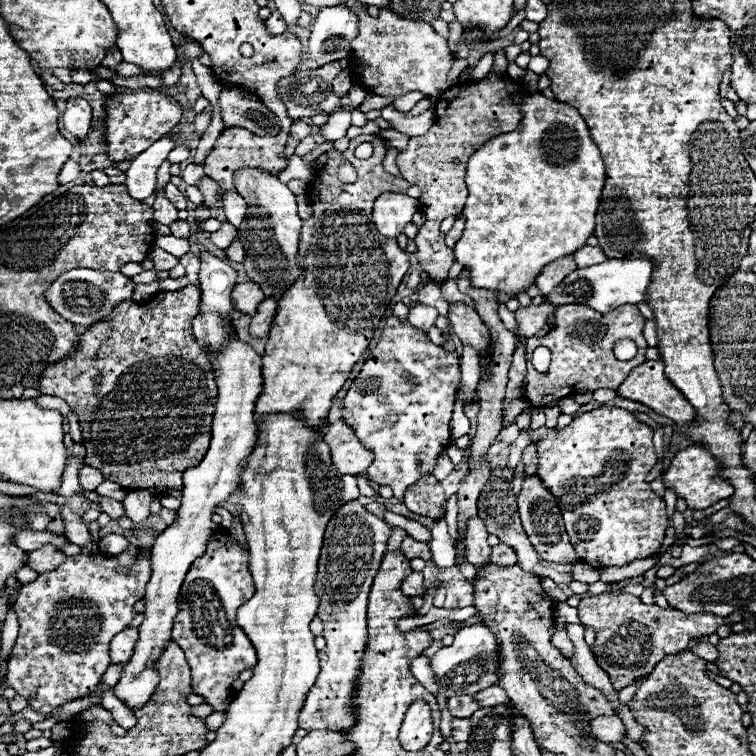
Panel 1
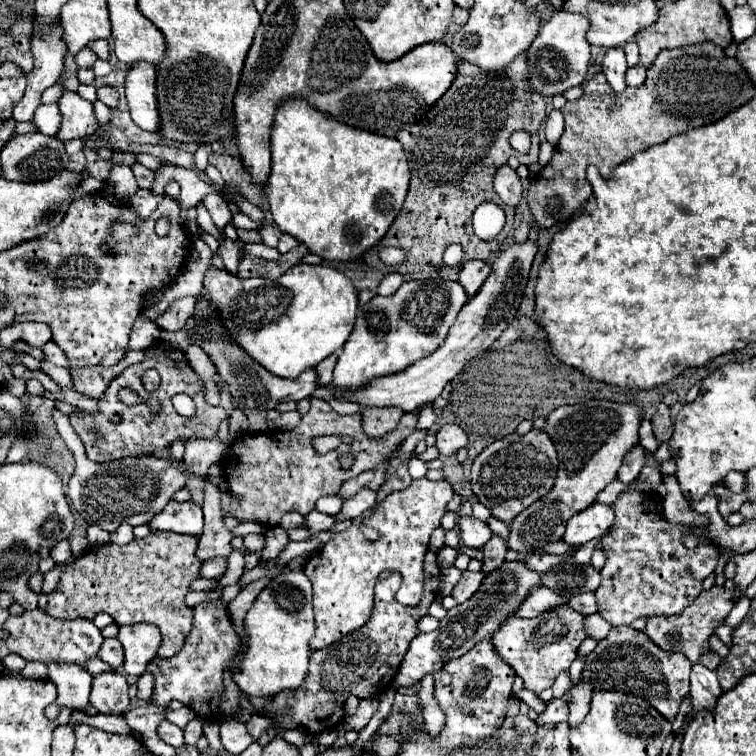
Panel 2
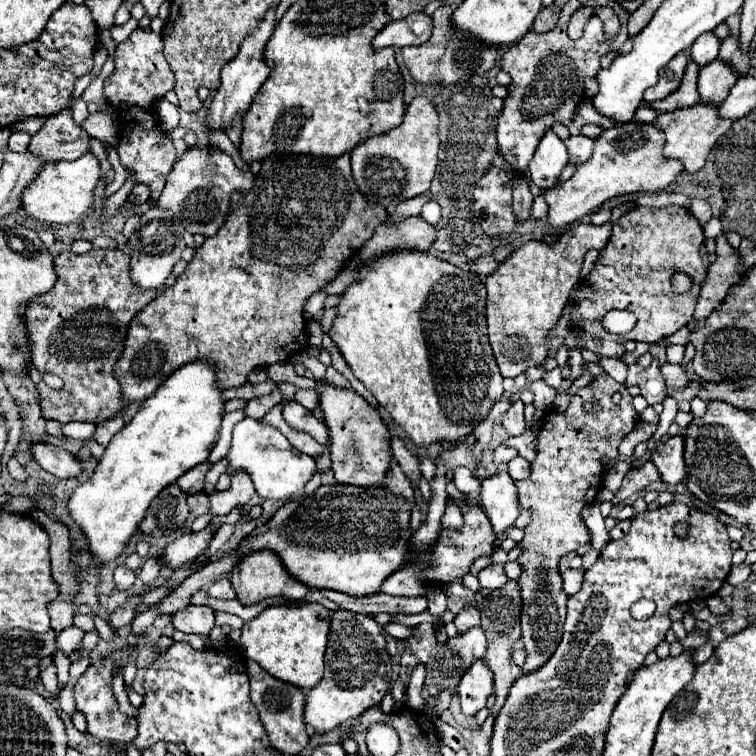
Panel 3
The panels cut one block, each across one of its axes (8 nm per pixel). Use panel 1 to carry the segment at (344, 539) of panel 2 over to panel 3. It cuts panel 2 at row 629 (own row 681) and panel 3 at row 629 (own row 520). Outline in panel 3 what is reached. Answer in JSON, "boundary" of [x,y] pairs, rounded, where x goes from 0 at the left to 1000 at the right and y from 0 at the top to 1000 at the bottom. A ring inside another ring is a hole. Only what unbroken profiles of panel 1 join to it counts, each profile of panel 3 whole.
{"boundary":[[[444,807],[437,820],[434,857],[431,857],[431,889],[421,907],[405,918],[402,952],[421,971],[447,963],[468,944],[479,944],[487,934],[503,931],[516,913],[516,868],[511,862],[508,828],[489,812],[471,812],[460,807]]]}

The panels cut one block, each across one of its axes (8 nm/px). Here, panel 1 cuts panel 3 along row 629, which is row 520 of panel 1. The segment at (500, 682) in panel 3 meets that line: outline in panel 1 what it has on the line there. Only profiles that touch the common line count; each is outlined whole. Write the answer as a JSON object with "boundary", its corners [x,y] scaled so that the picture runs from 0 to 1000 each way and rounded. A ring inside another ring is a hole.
{"boundary":[[[661,622],[661,630],[648,632],[648,638],[643,640],[643,646],[638,648],[635,661],[632,661],[632,683],[640,688],[640,696],[648,706],[656,706],[661,712],[661,717],[667,717],[667,720],[672,720],[683,728],[688,751],[709,759],[709,765],[725,765],[725,751],[720,751],[714,746],[714,735],[706,728],[706,722],[701,720],[701,714],[698,714],[698,709],[690,698],[690,690],[688,690],[688,683],[685,683],[685,669],[683,669],[683,656],[680,656],[675,635],[669,630],[675,632],[677,624],[675,622]]]}

